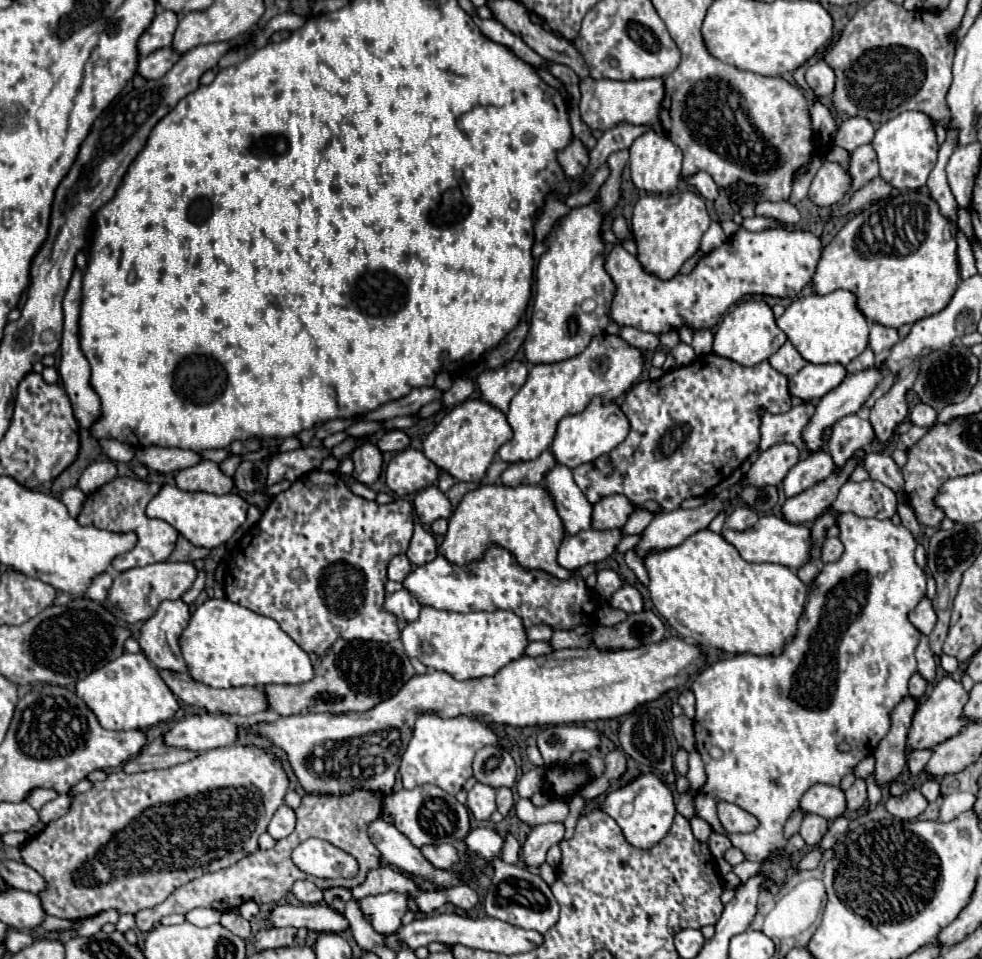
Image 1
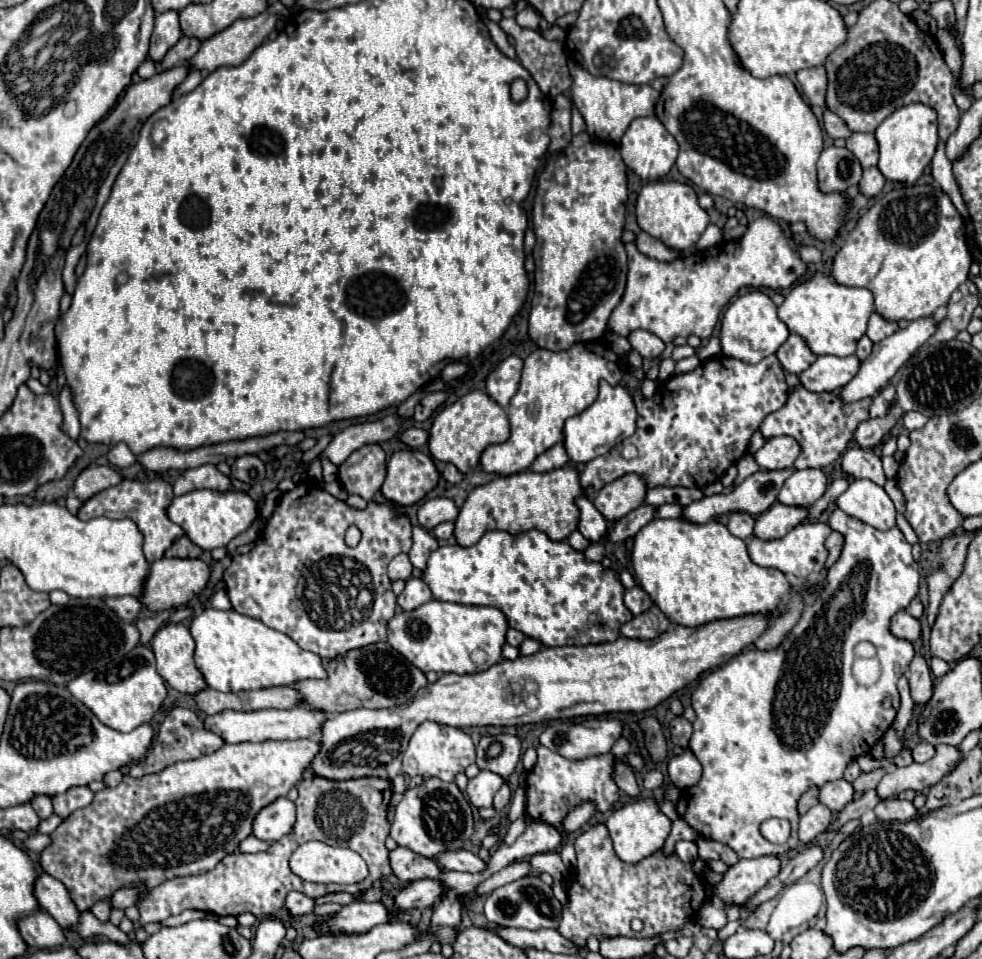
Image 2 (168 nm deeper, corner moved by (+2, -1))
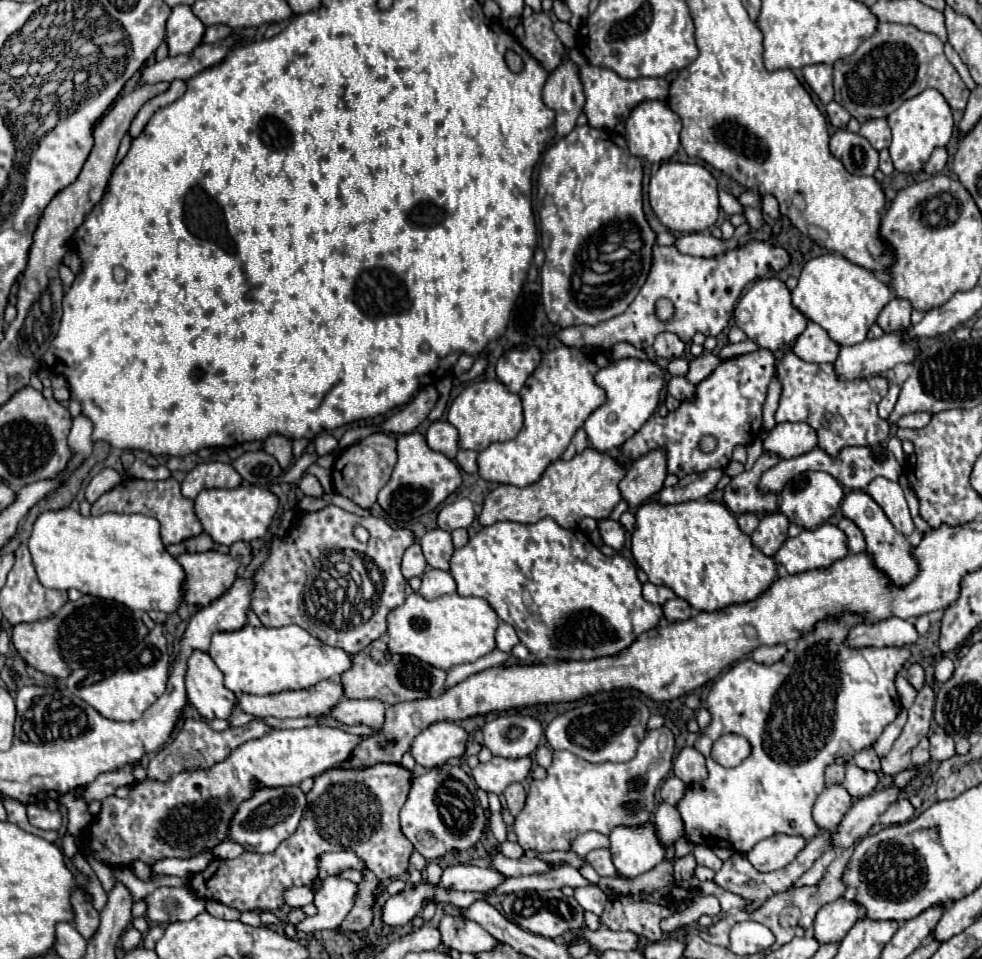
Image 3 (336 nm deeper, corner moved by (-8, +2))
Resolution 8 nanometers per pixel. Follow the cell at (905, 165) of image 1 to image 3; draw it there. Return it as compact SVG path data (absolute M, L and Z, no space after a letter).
M926 89L920 95L904 101L894 113L888 115L888 125L892 129L890 157L900 173L920 173L932 151L936 147L946 147L954 131L952 109L936 89Z

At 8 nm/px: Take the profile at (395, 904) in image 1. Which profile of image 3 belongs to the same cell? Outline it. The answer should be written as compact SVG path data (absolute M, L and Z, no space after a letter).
M452 865L446 867L440 878L440 887L454 891L490 891L504 881L504 875L488 867Z

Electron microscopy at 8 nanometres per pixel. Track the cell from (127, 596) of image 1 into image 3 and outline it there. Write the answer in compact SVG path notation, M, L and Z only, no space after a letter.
M218 551L182 553L176 561L186 573L182 591L184 603L188 605L210 605L214 599L224 595L236 579L238 563L230 555Z

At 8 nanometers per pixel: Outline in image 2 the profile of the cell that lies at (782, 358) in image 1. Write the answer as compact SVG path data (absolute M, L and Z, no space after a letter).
M790 334L790 338L784 342L784 346L780 346L776 356L784 366L784 370L792 374L804 372L816 360L816 354L808 348L806 340L798 334Z

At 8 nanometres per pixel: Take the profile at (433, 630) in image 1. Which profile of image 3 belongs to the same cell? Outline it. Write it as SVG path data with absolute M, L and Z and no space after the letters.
M418 593L406 597L404 605L388 615L388 647L392 653L414 655L420 661L438 669L450 669L460 663L474 663L478 657L494 651L494 631L498 629L498 615L480 597L442 595L424 601Z

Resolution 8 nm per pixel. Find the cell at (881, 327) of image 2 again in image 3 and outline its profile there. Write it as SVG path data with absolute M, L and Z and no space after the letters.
M892 299L882 313L878 315L878 325L884 329L884 333L900 333L910 327L910 313L912 307L906 299Z

